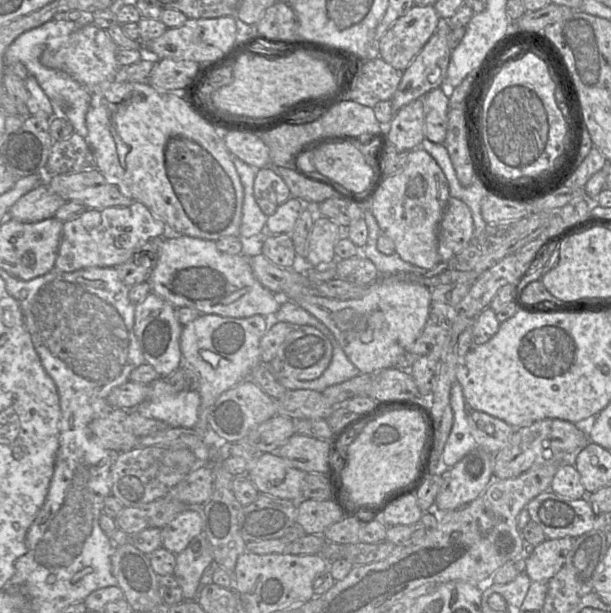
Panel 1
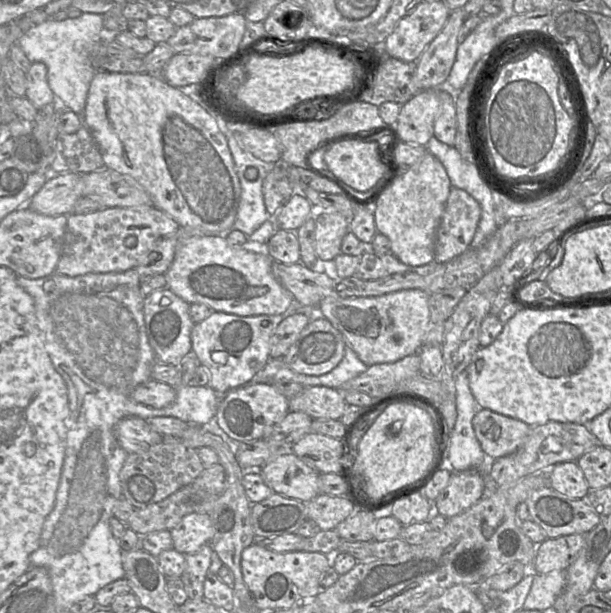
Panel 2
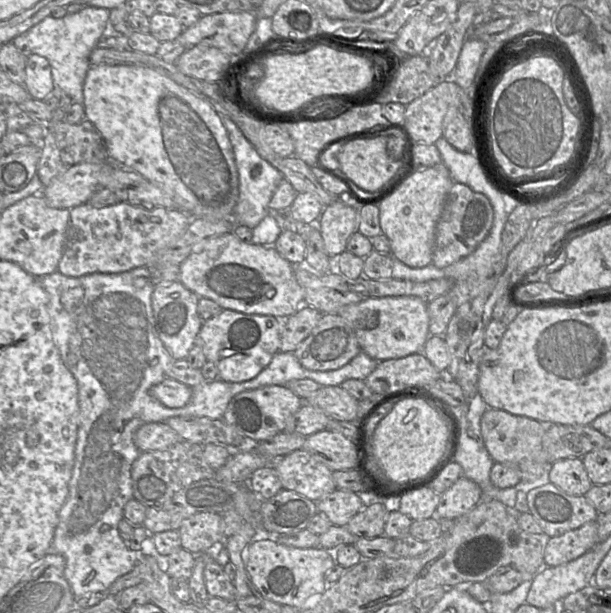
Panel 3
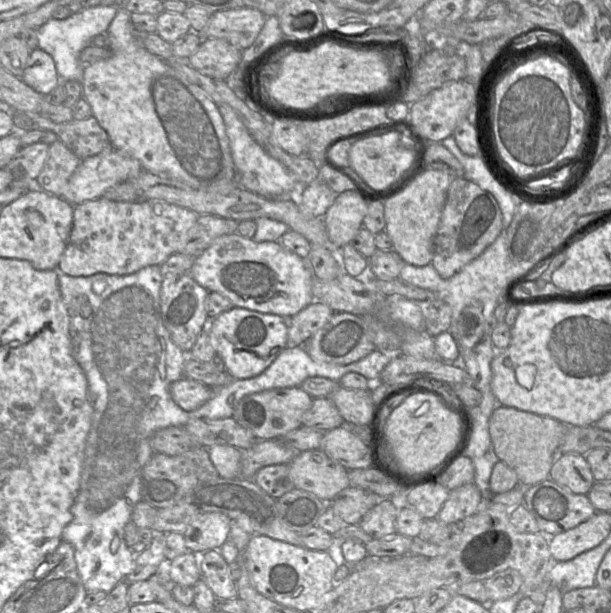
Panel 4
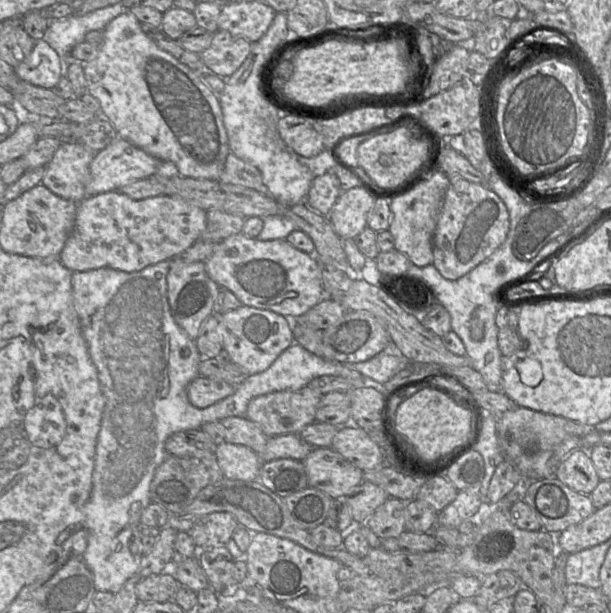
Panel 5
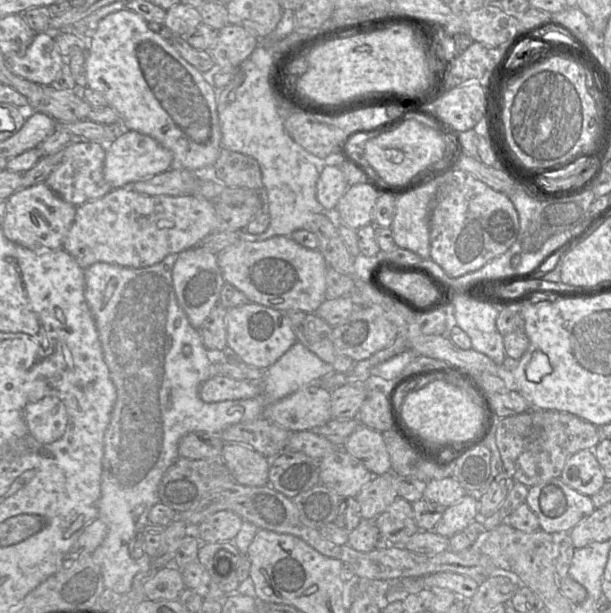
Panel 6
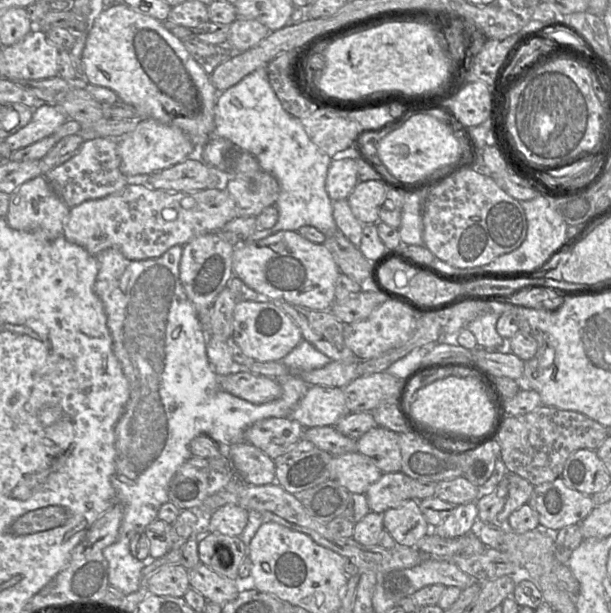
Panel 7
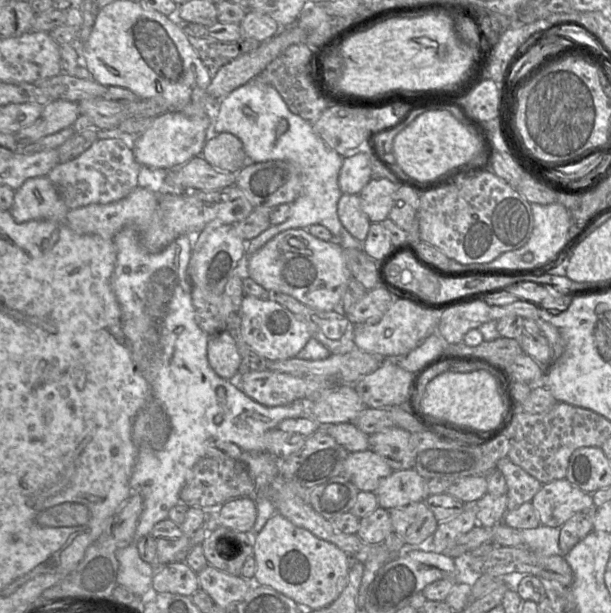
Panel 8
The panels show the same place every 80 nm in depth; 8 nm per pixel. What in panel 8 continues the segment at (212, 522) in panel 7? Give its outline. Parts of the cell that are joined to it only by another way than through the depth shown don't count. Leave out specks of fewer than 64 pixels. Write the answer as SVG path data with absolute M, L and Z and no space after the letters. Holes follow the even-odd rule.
M252 496L231 499L218 508L219 526L239 532L249 532L257 518L255 498Z

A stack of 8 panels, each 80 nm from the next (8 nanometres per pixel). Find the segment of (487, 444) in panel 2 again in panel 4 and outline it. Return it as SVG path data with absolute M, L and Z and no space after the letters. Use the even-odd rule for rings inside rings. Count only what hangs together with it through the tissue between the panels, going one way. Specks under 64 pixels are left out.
M497 405L497 407L493 410L489 419L489 434L496 456L499 458L500 461L503 461L505 464L507 464L510 468L512 468L516 472L519 484L523 486L531 486L550 478L549 477L550 470L554 460L558 456L558 447L561 443L563 436L566 433L567 427L578 427L578 426L565 425L564 423L551 417L540 416L531 412L521 411L512 407L506 407L502 405Z

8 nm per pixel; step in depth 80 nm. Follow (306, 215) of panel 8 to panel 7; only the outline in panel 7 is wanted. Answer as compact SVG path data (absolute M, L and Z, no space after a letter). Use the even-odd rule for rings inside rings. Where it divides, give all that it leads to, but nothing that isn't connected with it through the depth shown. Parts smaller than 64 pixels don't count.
M267 66L250 73L226 91L216 89L214 136L228 139L236 149L252 154L260 168L272 174L280 186L280 194L275 203L279 213L277 223L272 228L257 230L245 243L262 240L279 231L298 231L303 226L313 226L325 235L332 235L339 230L333 217L334 201L329 197L325 187L332 158L310 140L301 120L283 109L269 83Z

